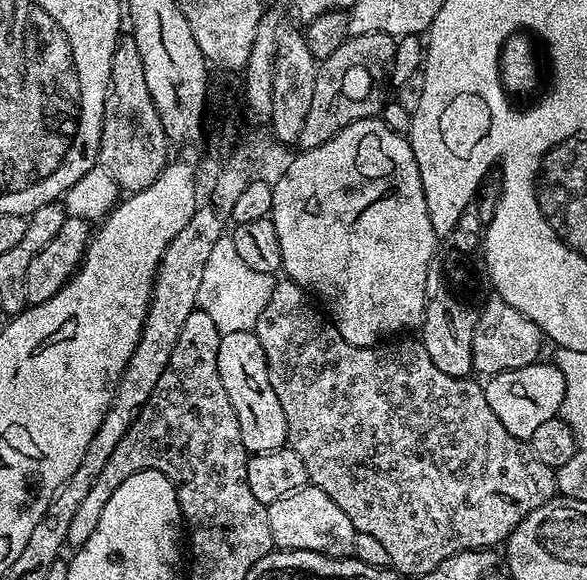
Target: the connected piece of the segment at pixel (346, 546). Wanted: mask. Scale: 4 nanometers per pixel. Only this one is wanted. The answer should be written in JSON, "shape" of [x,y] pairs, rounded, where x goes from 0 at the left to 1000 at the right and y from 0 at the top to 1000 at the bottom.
{"shape":[[[518,840],[513,847],[482,857],[482,864],[457,869],[458,903],[467,945],[482,950],[540,950],[562,960],[595,960],[601,957],[601,928],[608,916],[591,898],[591,884],[557,857],[540,840]]]}

